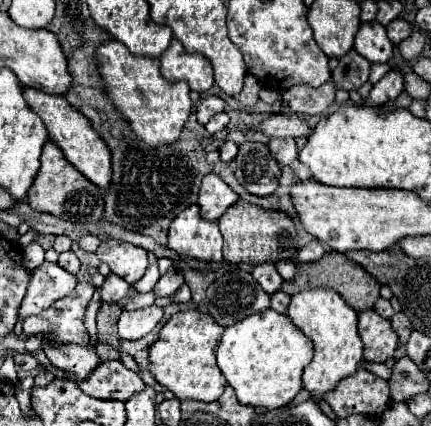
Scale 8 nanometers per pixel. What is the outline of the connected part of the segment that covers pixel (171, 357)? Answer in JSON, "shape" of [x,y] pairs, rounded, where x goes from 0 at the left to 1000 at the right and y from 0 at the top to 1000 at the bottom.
{"shape":[[[452,723],[425,728],[397,742],[369,779],[364,803],[346,817],[346,869],[360,892],[397,915],[411,939],[494,944],[517,925],[527,901],[508,859],[499,854],[499,817],[513,798],[517,765],[508,765],[490,737]]]}

